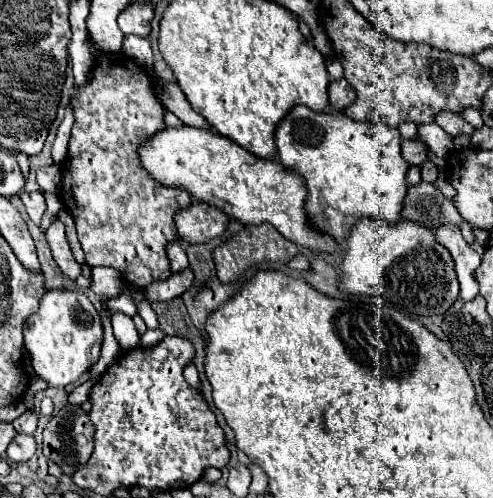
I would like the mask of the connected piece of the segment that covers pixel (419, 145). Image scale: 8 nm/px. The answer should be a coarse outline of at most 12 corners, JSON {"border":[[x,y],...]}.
{"border":[[414,139],[402,141],[402,157],[410,165],[422,165],[426,145]]}

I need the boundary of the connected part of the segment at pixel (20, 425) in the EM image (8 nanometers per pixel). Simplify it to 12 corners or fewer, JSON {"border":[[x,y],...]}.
{"border":[[34,411],[22,413],[12,421],[16,433],[34,435],[38,415]]}

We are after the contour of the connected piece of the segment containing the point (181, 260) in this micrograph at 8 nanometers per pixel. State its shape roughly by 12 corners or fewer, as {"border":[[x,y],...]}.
{"border":[[180,239],[166,245],[172,273],[184,271],[188,259]]}

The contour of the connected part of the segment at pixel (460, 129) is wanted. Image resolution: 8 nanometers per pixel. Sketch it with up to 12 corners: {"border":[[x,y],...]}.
{"border":[[442,111],[436,123],[452,137],[469,135],[474,128],[460,113]]}

